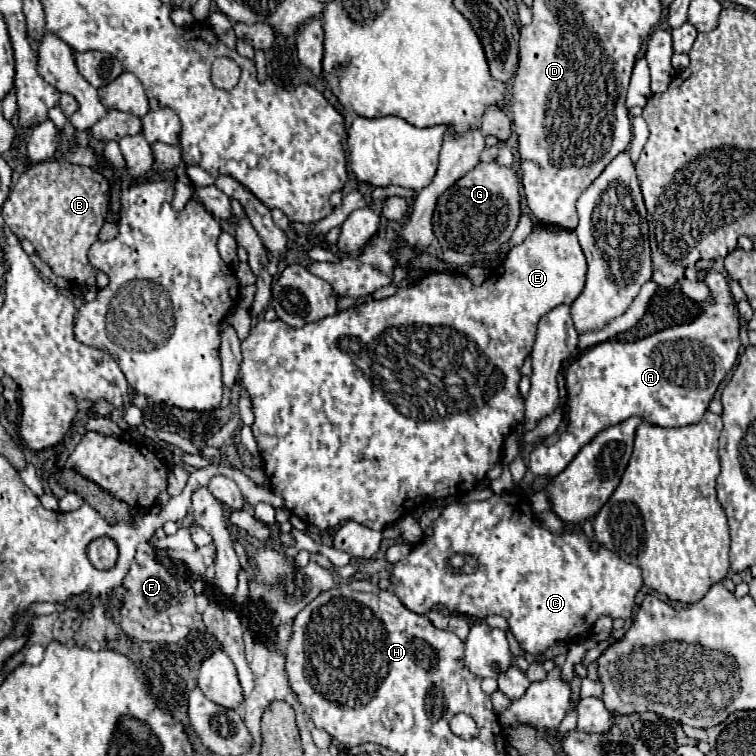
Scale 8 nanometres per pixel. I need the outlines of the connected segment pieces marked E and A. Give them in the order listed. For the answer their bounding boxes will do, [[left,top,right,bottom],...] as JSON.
[[242,228,586,530],[528,270,740,476]]

